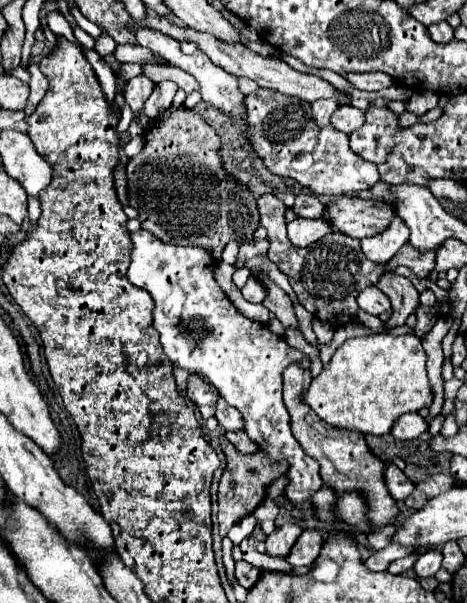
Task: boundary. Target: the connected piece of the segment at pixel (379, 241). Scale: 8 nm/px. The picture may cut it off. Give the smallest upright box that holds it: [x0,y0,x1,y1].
[362,218,408,262]

